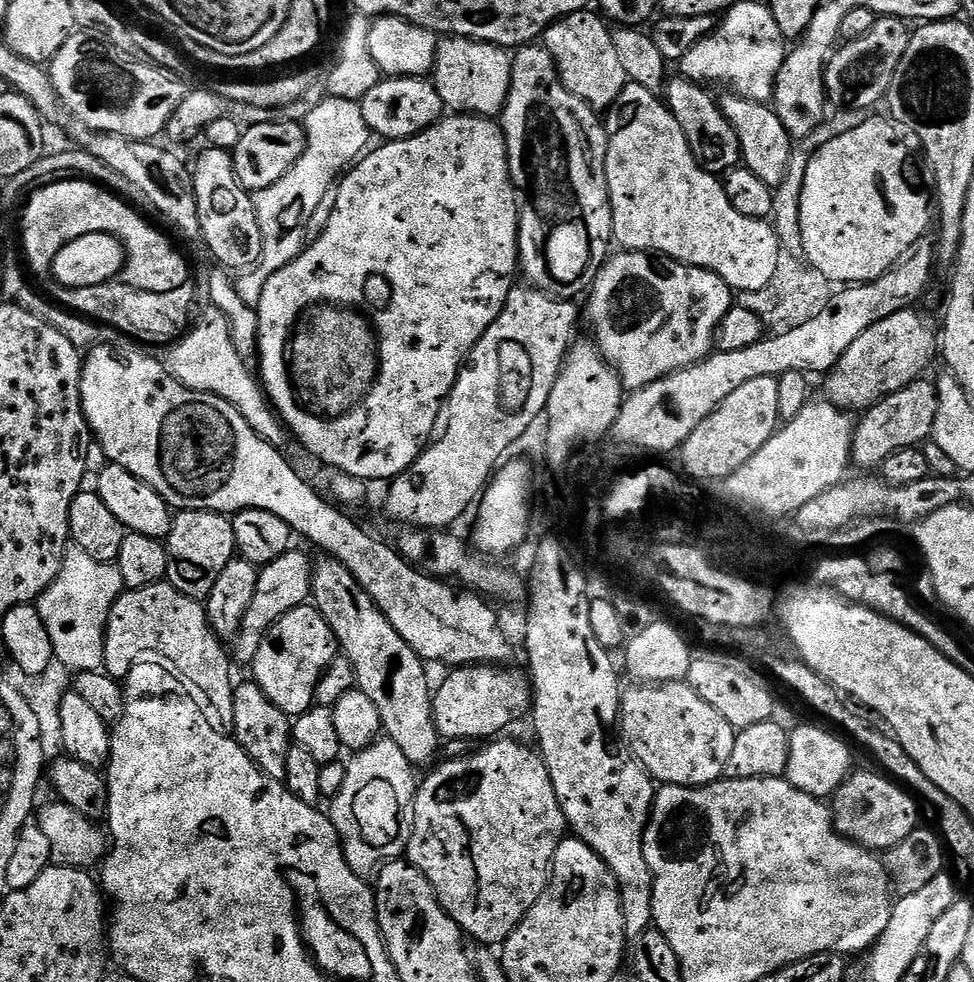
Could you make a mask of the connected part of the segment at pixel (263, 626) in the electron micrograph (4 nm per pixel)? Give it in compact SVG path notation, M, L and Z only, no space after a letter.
M289 550L274 558L274 562L263 565L258 571L258 582L254 586L254 598L250 598L250 607L246 609L246 618L242 618L242 626L230 648L230 656L237 665L251 666L258 654L258 646L262 646L264 637L274 625L290 610L299 608L312 595L312 569L313 557L308 557L304 552Z

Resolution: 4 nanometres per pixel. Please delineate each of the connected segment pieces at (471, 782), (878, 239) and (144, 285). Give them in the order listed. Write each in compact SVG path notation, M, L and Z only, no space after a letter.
M496 738L491 742L485 743L477 752L472 752L469 756L460 756L457 760L448 760L445 764L437 763L431 769L425 780L419 781L416 790L416 800L412 803L412 833L408 843L406 859L434 886L436 897L440 904L450 914L450 918L464 933L465 937L474 939L480 943L480 946L500 946L508 939L509 934L516 929L526 918L526 914L542 898L542 894L548 889L548 877L552 871L552 859L558 850L558 846L566 838L566 825L564 815L560 809L558 798L554 794L554 786L550 782L548 768L544 765L544 758L535 747L527 748L524 744L519 744L516 740L504 740L505 738Z
M876 116L873 120L864 120L861 124L856 124L853 128L845 130L841 136L836 136L833 140L828 140L812 157L808 160L808 165L804 168L804 185L800 188L800 244L804 247L807 263L822 274L830 281L840 286L851 286L853 284L868 284L871 280L882 278L900 263L921 240L925 239L928 227L934 224L934 204L928 196L908 177L908 148L900 141L900 136L896 133L897 125L891 119Z
M139 211L135 216L120 216L120 220L108 220L106 234L116 237L124 248L123 283L134 290L146 290L154 294L166 294L166 290L178 290L189 283L188 260L151 224Z

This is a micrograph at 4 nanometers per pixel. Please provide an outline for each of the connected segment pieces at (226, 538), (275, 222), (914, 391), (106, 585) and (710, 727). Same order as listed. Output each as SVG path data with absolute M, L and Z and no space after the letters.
M177 511L166 537L168 549L167 583L195 600L203 601L214 590L218 574L237 555L234 542L234 526L231 519L222 512L186 512Z
M328 96L308 115L303 126L308 141L302 158L298 158L298 162L294 162L294 166L290 166L286 174L272 186L252 196L258 226L261 228L261 256L256 264L241 275L244 276L241 280L235 281L241 300L251 306L260 303L260 295L268 279L304 251L306 226L314 210L318 210L318 202L322 202L326 190L334 187L345 169L355 165L369 147L370 133L366 118L362 118L362 110L355 100Z
M921 378L872 405L861 415L864 417L858 420L852 433L851 463L864 468L860 470L876 470L886 458L890 458L890 454L923 445L932 436L939 401L935 383Z
M69 546L64 550L64 564L60 567L60 573L54 583L50 585L48 589L42 595L40 599L36 601L34 607L40 611L40 617L42 622L46 622L46 634L50 634L50 642L52 643L52 654L57 665L65 664L66 667L72 668L73 673L77 672L98 672L103 669L104 666L104 635L106 634L106 626L108 625L108 615L110 610L114 606L114 602L120 597L120 593L125 591L124 583L122 582L122 574L120 569L116 567L115 563L103 564L98 562L94 558L90 558L90 554L86 554L86 550L77 548L75 546Z
M673 682L670 684L640 684L632 686L632 688L623 693L620 697L620 722L619 729L632 753L636 755L636 759L640 761L648 775L653 781L659 782L661 785L679 784L681 788L702 788L706 784L715 784L717 780L724 776L726 770L726 761L730 759L730 753L734 750L734 738L737 729L732 727L730 722L726 722L726 718L722 718L722 714L718 714L718 710L714 710L714 706L710 706L710 702L706 702L701 698L687 682Z

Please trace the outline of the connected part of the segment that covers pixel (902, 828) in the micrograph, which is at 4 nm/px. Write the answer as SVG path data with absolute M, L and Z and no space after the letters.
M853 771L830 800L832 823L836 831L869 850L898 847L918 827L916 804L907 796L909 793L887 775L881 775L876 772Z

